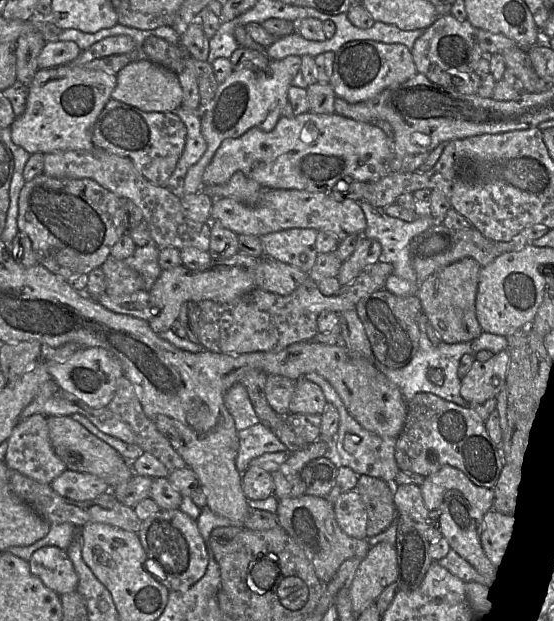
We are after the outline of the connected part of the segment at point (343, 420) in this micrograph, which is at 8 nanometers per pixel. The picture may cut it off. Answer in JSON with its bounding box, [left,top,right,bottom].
[302,373,400,485]

